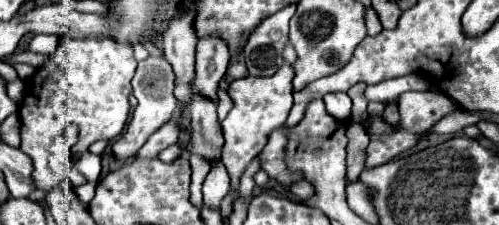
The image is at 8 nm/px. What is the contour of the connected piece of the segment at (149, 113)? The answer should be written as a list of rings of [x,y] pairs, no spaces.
[[[146,58],[144,62],[138,62],[138,70],[132,80],[132,94],[136,96],[138,106],[134,108],[126,134],[112,146],[116,158],[134,156],[144,146],[148,136],[156,132],[168,118],[172,118],[176,110],[176,98],[172,92],[174,92],[174,74],[168,62],[162,62],[162,58]]]

